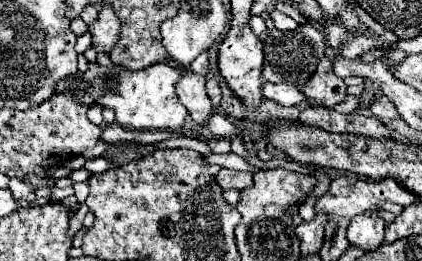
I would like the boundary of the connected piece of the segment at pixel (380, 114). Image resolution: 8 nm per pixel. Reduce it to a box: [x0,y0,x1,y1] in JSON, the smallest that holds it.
[371,97,399,119]

